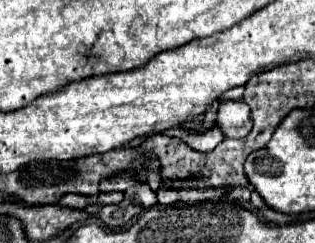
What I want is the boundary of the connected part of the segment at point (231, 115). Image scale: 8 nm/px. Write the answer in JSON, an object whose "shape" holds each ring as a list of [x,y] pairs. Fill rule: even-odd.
{"shape":[[[227,101],[219,107],[217,125],[225,137],[245,137],[249,133],[249,107],[243,101]]]}

